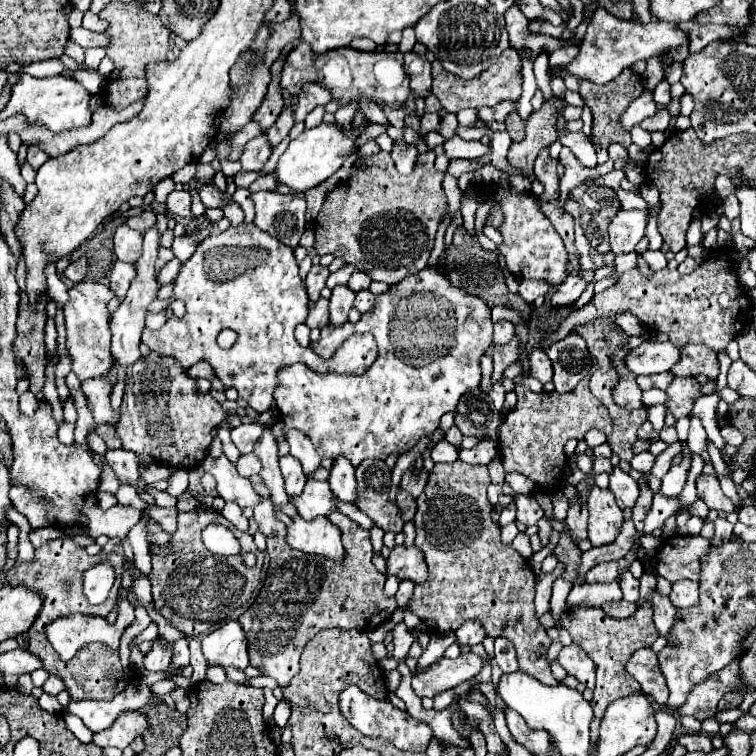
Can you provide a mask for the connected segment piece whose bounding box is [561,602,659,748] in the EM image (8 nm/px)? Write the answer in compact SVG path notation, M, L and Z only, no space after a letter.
M643 602L637 612L625 620L617 620L607 616L601 608L597 606L577 606L577 608L563 608L561 614L561 622L567 628L567 632L571 634L573 642L579 644L595 662L597 666L597 684L595 684L595 696L591 700L595 718L591 722L591 742L593 748L597 746L597 738L599 738L599 724L601 718L607 710L607 706L611 702L615 702L617 698L629 696L637 690L641 690L639 682L625 670L625 664L629 662L629 658L633 656L633 652L637 652L639 648L649 648L655 638L659 636L655 626L653 626L653 606L649 606L649 602Z

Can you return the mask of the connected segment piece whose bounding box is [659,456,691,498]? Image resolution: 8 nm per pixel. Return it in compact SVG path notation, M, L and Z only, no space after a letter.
M683 456L681 464L671 466L669 472L661 480L659 494L667 496L667 498L679 498L679 494L681 494L681 490L685 486L685 478L687 478L689 466L691 466L691 456Z

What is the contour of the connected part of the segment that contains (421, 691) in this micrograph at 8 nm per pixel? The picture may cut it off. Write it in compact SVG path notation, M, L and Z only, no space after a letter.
M465 652L455 660L441 658L439 662L431 664L425 672L419 672L413 676L413 690L419 698L423 696L433 698L443 690L455 688L457 684L473 678L475 674L479 674L481 666L483 666L483 660L473 652Z

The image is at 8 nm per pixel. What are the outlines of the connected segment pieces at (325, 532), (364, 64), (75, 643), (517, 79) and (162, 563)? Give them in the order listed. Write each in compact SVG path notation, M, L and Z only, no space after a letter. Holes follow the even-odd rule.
M295 516L293 524L287 528L287 544L295 550L319 554L335 562L343 562L345 554L341 544L341 530L325 516L317 516L309 522L301 516Z
M301 42L297 44L283 66L283 76L281 76L281 88L297 96L303 88L303 84L315 82L327 88L339 106L347 106L351 102L359 102L361 98L369 98L375 102L379 108L393 108L399 110L411 88L409 88L409 78L403 70L403 54L401 52L359 52L353 48L337 48L329 50L325 54L313 54L311 46Z
M123 574L123 586L120 586L119 589L121 603L119 605L119 613L115 624L109 624L105 618L93 618L93 616L75 614L75 616L69 616L69 618L59 618L59 620L55 620L53 624L47 626L47 638L49 638L49 642L53 644L55 652L61 656L61 660L69 660L69 658L73 658L75 652L77 652L83 644L89 644L91 640L105 642L105 644L109 644L113 650L117 650L123 630L135 620L134 607L129 604L127 598L129 586L131 586L131 574Z
M507 48L499 56L493 66L489 66L485 72L481 72L473 80L461 80L449 72L443 70L441 62L433 62L433 88L431 92L437 96L441 106L447 112L459 112L463 108L483 108L483 106L495 106L501 100L517 100L521 96L521 58L513 48Z
M197 506L197 508L189 510L189 514L179 512L177 530L173 532L169 546L157 548L157 552L151 554L153 568L149 572L149 580L153 586L155 610L167 622L171 622L177 630L185 632L187 636L199 636L199 634L217 630L217 626L223 626L227 622L231 612L241 608L251 598L255 586L261 580L263 558L265 558L265 554L257 550L257 546L253 544L253 536L235 528L229 520L225 520L213 508ZM213 522L227 526L239 538L243 554L251 552L257 556L257 564L249 568L241 556L211 554L201 540L201 532L207 524L213 524ZM177 568L179 568L179 574L173 574Z

